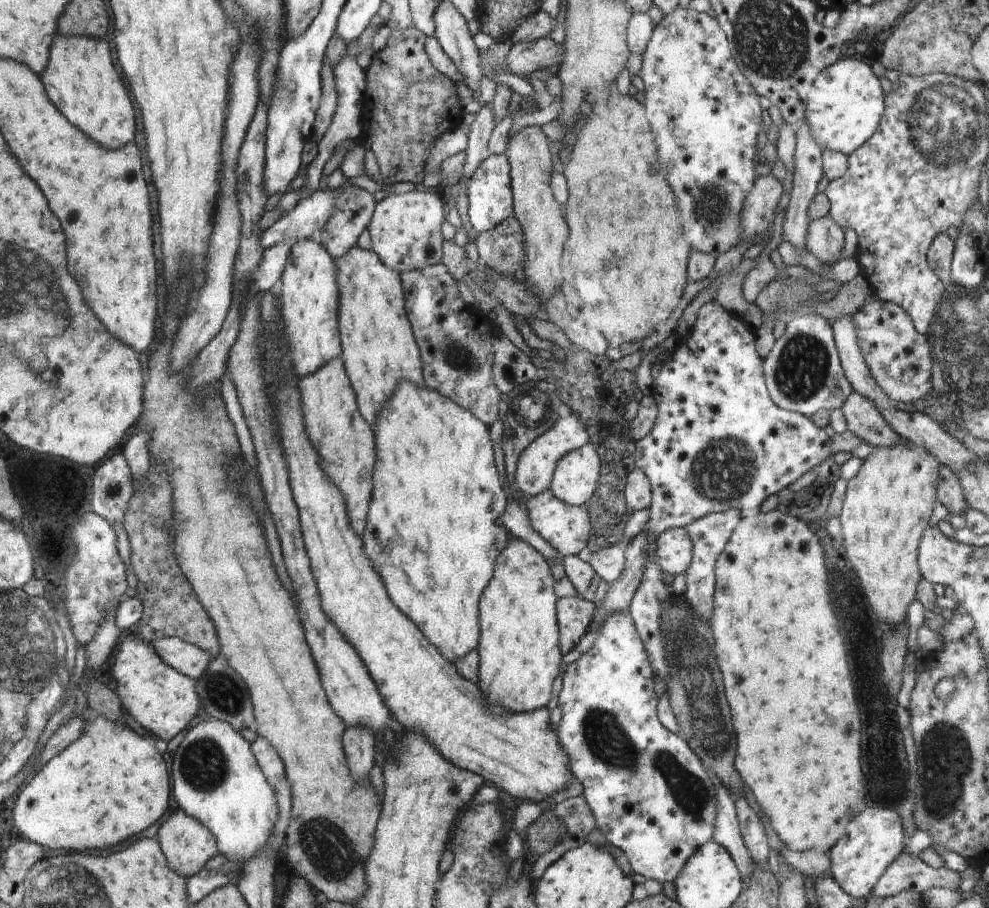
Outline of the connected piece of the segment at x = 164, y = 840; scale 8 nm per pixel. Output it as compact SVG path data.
M184 810L178 811L161 826L157 838L161 842L174 870L186 878L202 872L202 868L208 864L210 858L222 854L214 831L210 830L209 826L206 826L194 815L188 814Z

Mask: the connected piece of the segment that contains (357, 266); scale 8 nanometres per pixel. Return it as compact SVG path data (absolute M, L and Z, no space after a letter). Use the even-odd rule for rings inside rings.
M357 244L339 256L336 264L341 356L346 358L346 372L354 388L359 411L367 421L370 418L370 422L375 424L376 412L391 398L399 380L406 379L419 387L425 386L420 344L413 334L397 271L387 267L376 251L362 249Z

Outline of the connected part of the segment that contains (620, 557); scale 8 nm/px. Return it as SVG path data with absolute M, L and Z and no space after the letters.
M620 541L618 544L594 552L587 560L604 582L610 584L622 574L626 564L624 556L625 547L626 543Z

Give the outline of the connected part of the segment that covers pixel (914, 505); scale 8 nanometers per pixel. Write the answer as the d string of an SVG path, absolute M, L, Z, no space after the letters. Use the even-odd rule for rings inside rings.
M906 442L907 445L873 447L872 454L863 458L856 476L847 480L839 515L846 555L881 626L902 623L908 604L916 599L916 584L923 578L920 567L916 564L916 550L920 550L920 540L932 516L939 471L943 468L938 458L923 446Z

